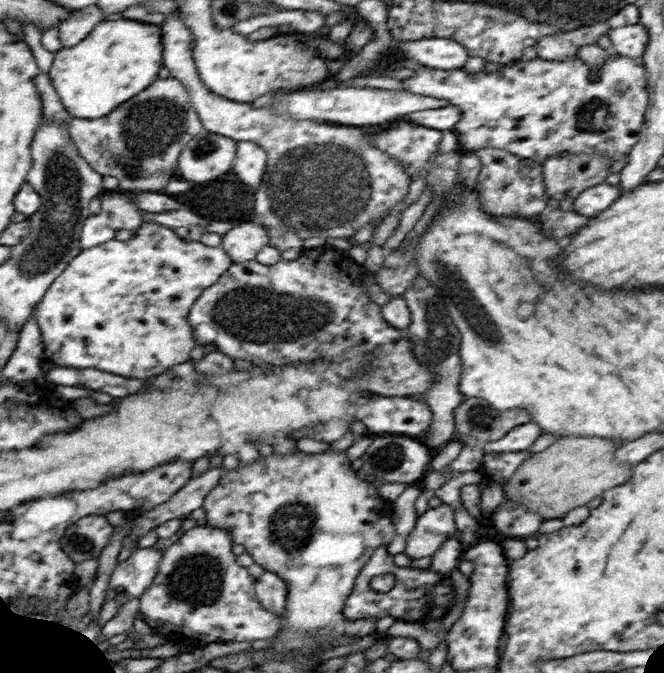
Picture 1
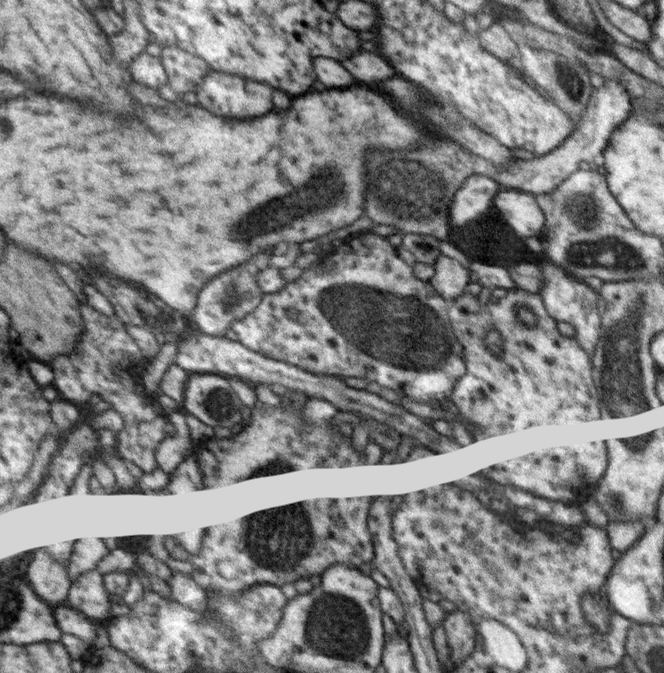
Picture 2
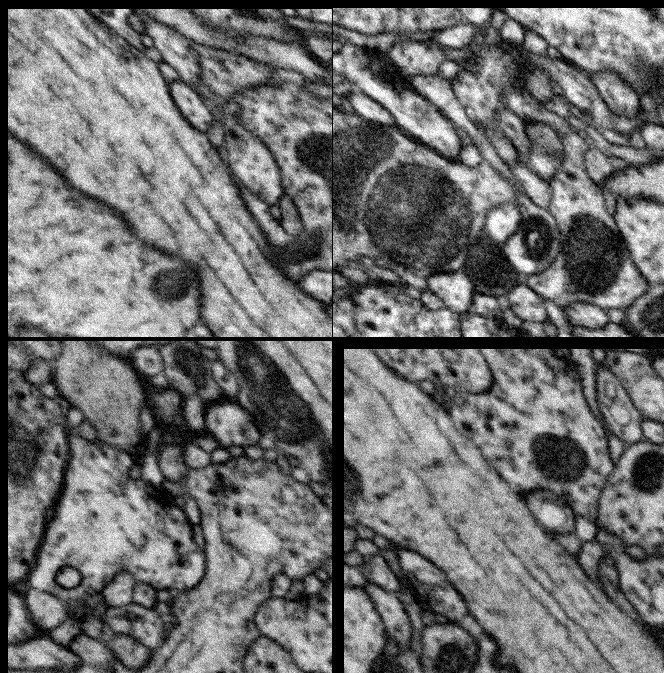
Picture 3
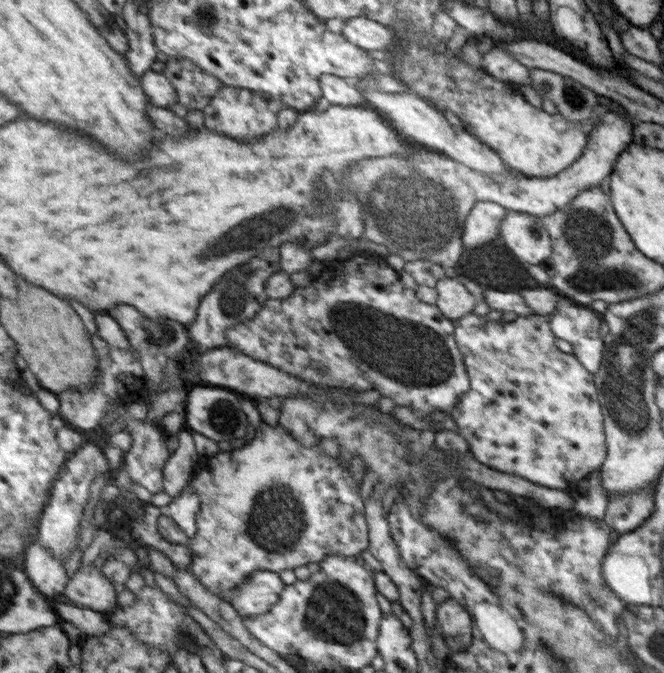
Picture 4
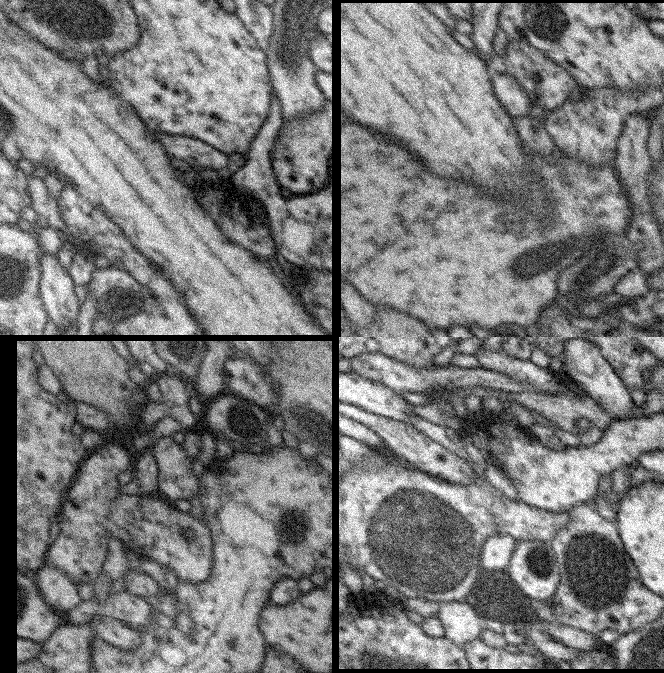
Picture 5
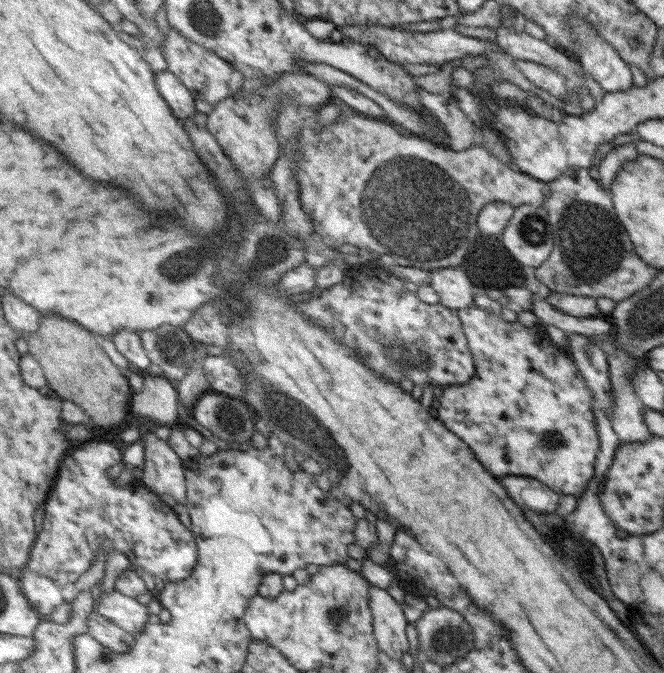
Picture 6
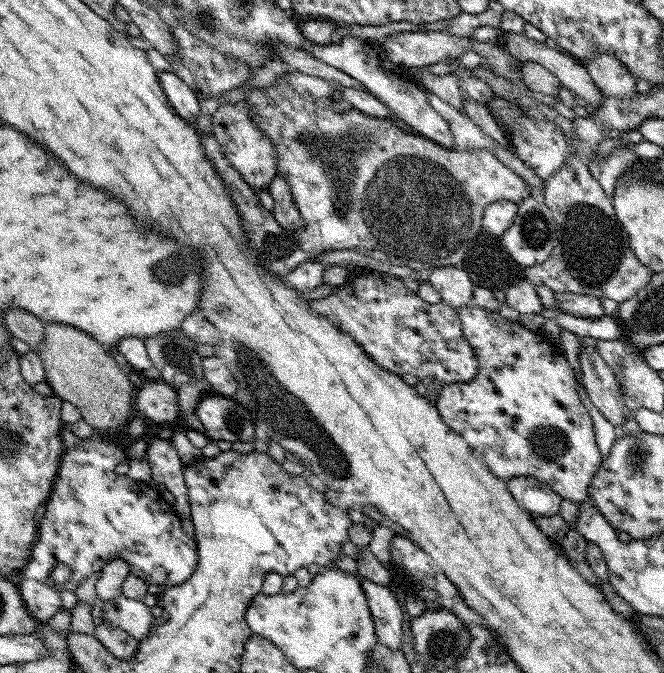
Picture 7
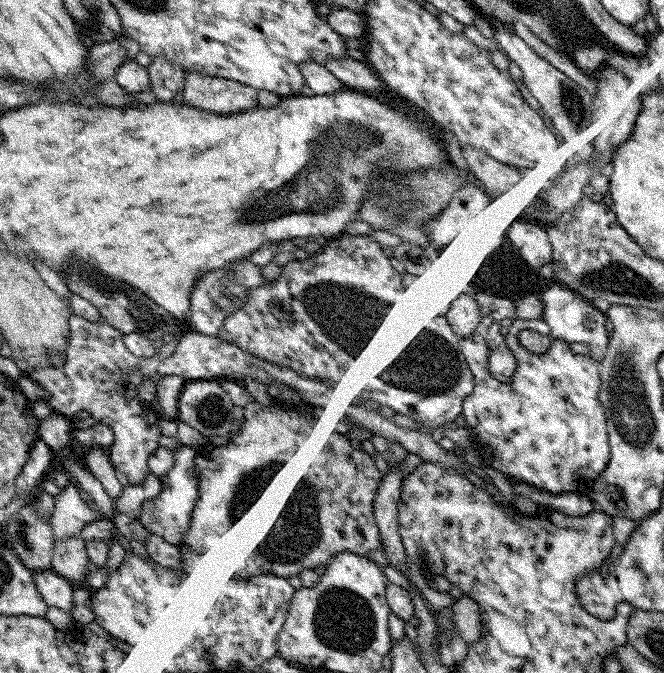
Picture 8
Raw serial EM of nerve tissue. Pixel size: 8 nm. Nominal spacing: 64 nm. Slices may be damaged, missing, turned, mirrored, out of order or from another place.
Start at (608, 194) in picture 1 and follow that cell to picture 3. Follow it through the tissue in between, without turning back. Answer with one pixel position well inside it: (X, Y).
(191, 103)

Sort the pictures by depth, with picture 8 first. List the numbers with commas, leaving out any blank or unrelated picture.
8, 2, 4, 1, 5, 6, 7, 3

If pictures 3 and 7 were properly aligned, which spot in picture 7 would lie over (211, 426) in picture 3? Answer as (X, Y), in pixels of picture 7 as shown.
(204, 422)

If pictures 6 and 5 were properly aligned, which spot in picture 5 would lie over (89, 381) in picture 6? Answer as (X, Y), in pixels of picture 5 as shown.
(105, 385)

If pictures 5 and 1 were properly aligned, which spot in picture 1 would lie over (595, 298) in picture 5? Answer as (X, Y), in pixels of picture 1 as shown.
(419, 338)

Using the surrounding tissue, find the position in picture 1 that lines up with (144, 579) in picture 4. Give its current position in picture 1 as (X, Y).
(382, 639)

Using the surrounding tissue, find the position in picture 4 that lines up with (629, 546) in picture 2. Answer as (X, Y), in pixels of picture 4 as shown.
(626, 530)

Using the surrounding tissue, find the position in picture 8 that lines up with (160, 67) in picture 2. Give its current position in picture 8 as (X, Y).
(150, 72)

